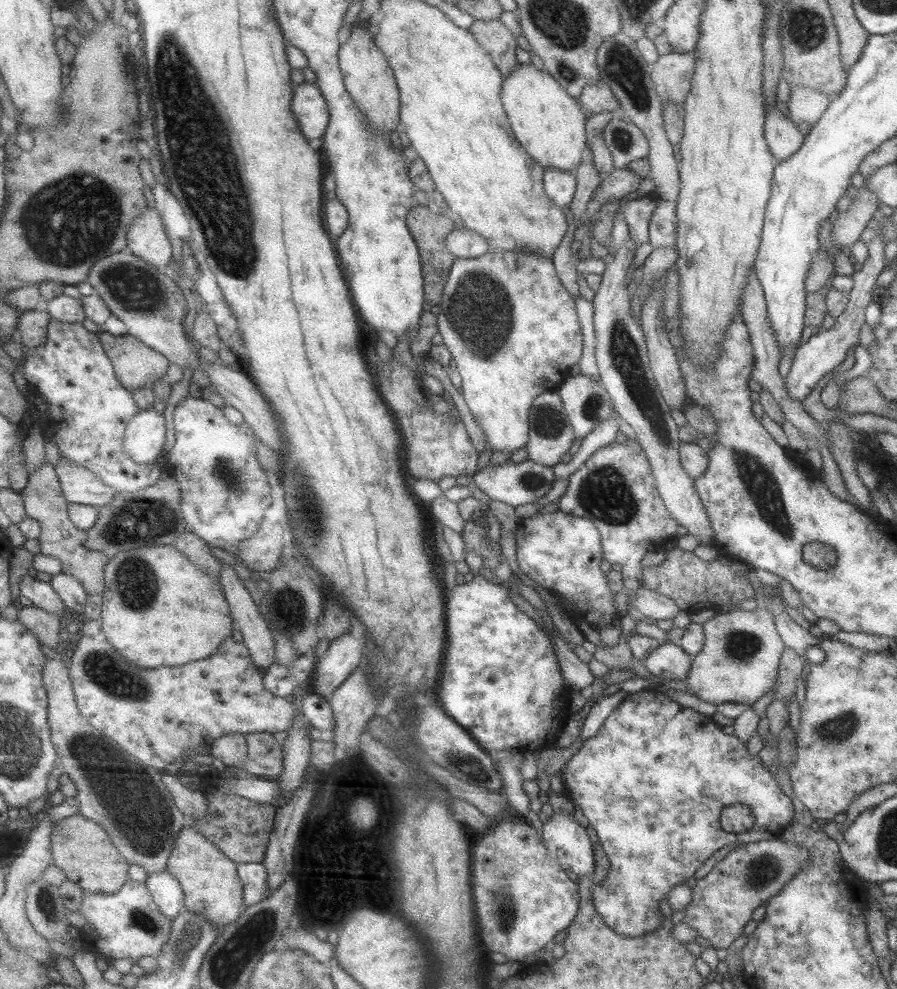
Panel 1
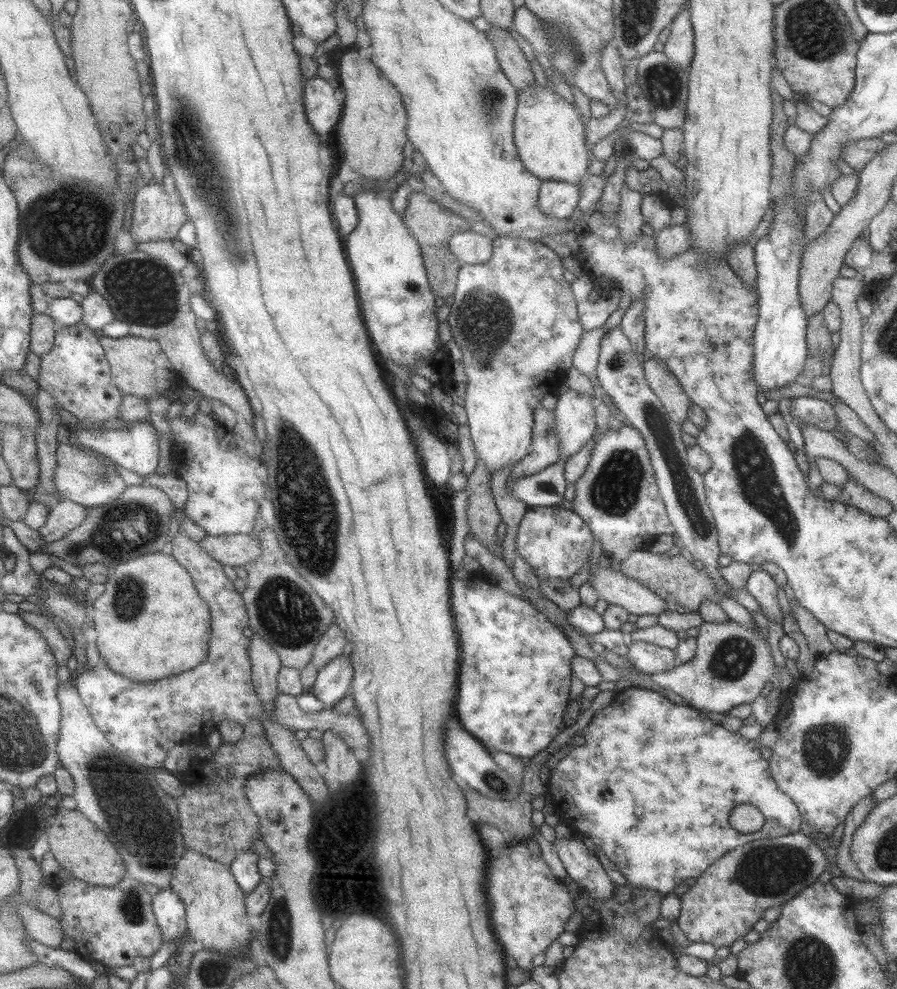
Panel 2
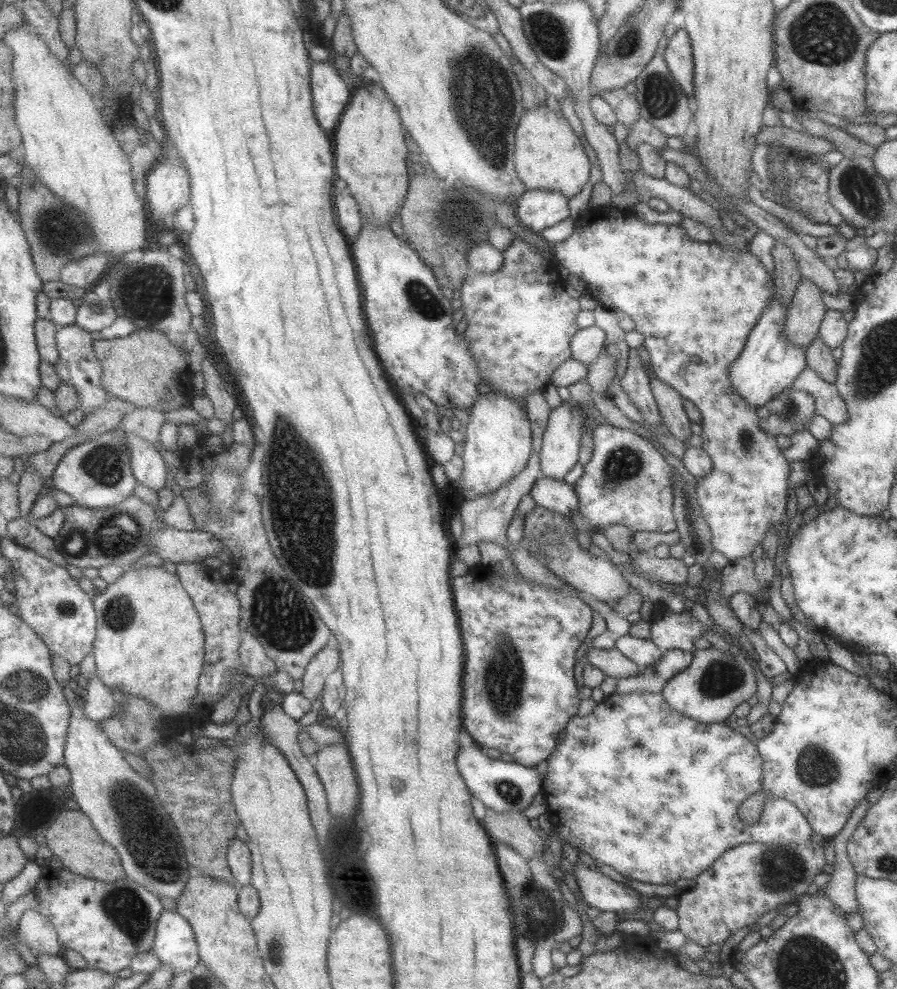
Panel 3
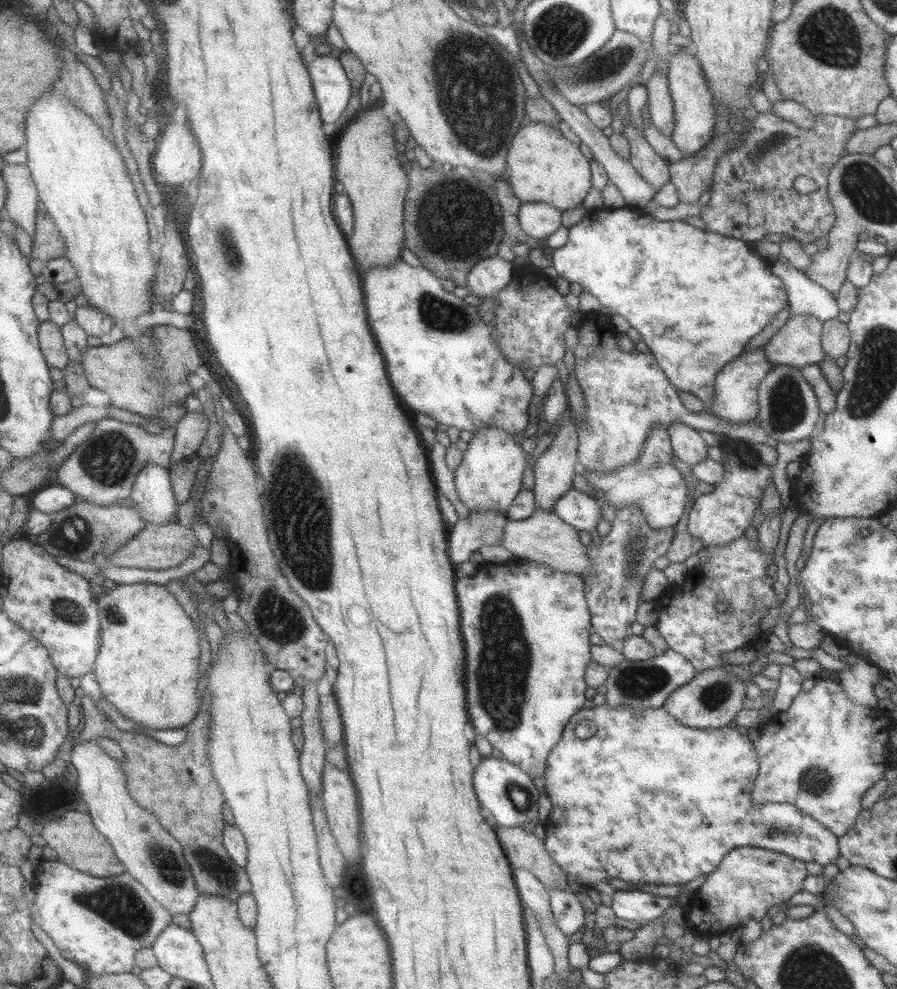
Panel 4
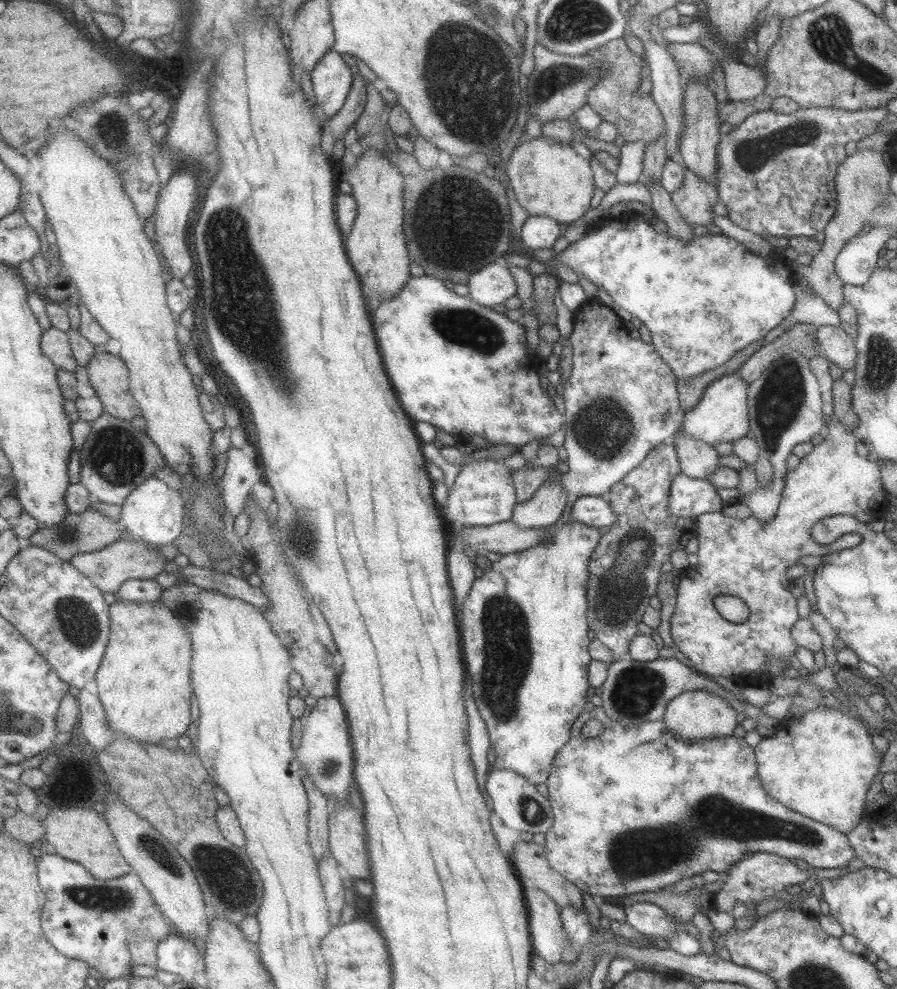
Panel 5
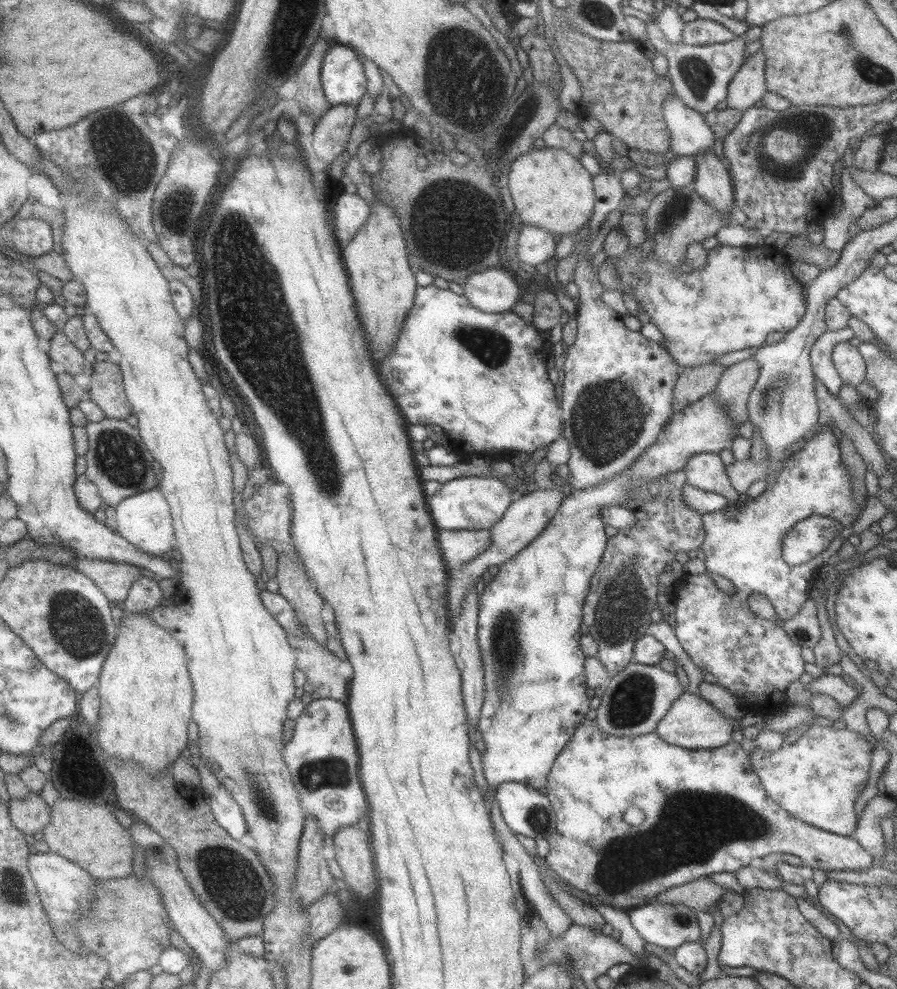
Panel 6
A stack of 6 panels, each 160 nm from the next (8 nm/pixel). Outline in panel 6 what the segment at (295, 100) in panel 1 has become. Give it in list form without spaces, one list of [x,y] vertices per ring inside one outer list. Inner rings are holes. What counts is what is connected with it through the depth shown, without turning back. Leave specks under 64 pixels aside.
[[[335,44],[323,56],[321,86],[328,106],[355,105],[366,91],[366,78],[356,52]]]

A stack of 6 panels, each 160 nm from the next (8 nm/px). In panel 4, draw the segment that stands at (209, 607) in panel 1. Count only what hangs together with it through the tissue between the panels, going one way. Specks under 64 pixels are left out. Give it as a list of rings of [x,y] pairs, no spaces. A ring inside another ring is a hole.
[[[146,581],[104,589],[96,602],[100,647],[91,672],[101,696],[123,716],[143,726],[155,730],[185,727],[199,711],[199,700],[195,693],[199,670],[199,637],[191,618],[163,585]]]

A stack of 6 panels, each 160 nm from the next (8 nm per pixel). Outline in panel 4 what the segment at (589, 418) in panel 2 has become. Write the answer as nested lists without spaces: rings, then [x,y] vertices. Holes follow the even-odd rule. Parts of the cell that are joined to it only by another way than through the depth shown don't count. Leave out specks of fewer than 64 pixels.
[[[570,417],[558,427],[556,435],[534,464],[534,499],[536,506],[547,509],[552,512],[552,506],[555,500],[565,491],[568,491],[572,485],[571,480],[574,476],[574,466],[577,463],[578,432],[573,420]]]

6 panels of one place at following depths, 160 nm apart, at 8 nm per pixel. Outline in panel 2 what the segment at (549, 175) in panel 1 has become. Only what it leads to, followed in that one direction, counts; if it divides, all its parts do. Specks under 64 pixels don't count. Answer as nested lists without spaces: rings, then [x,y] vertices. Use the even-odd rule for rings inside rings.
[[[542,180],[537,206],[549,218],[564,219],[571,216],[579,195],[580,185],[558,180]]]

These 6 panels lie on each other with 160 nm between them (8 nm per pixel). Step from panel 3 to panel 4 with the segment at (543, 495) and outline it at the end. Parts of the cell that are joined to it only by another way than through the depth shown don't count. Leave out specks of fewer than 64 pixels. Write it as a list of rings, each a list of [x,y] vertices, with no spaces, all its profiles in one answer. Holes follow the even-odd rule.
[[[571,487],[555,500],[552,512],[578,531],[587,531],[593,538],[593,542],[596,542],[600,539],[595,531],[595,525],[601,518],[600,505],[591,495]]]

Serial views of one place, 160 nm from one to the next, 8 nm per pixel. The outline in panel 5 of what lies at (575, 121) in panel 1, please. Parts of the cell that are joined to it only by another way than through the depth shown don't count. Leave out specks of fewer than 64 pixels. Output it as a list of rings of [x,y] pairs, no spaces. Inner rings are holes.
[[[542,135],[513,147],[505,173],[516,201],[527,215],[548,216],[558,223],[570,224],[582,216],[595,187],[587,160],[577,155],[569,143]]]

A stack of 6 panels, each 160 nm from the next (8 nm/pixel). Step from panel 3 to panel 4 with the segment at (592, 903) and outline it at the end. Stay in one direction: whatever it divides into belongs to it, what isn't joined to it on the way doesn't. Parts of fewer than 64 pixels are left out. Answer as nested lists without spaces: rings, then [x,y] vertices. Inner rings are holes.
[[[617,890],[611,897],[610,909],[617,918],[633,921],[637,926],[638,924],[647,924],[653,918],[661,916],[671,900],[677,901],[675,898],[647,894],[647,892],[639,890]]]

